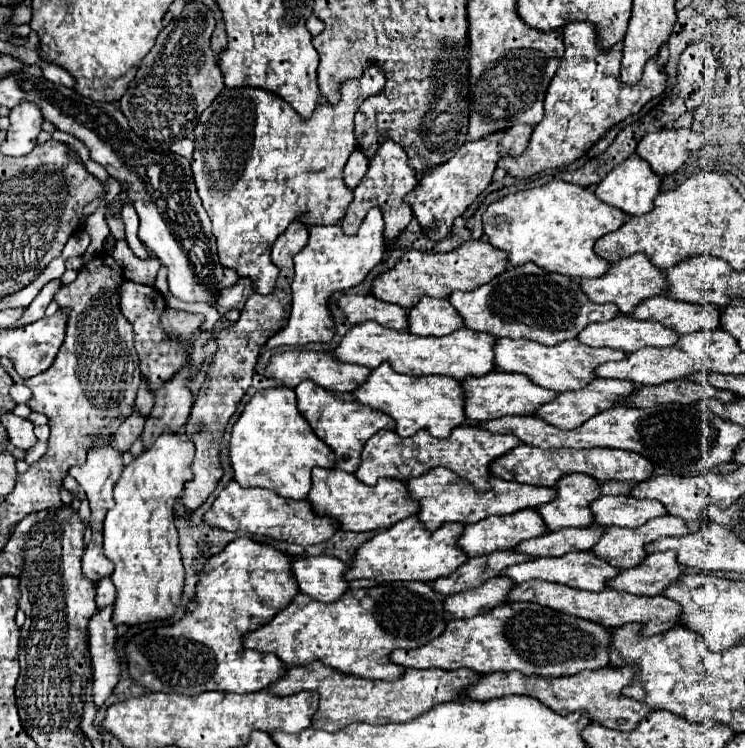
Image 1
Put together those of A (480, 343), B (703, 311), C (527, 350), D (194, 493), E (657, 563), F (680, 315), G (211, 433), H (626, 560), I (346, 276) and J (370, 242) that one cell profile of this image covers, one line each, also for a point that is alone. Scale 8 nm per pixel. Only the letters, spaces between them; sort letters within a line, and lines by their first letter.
A
B F
C
D G
E
H
I J

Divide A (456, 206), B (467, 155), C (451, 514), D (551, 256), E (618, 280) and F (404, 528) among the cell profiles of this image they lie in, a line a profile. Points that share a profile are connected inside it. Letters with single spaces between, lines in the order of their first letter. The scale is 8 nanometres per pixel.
A B
C
D
E
F

